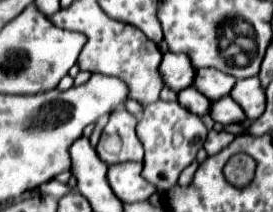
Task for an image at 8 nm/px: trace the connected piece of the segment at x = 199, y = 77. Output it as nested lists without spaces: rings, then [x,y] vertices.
[[[197,69],[195,89],[201,91],[211,101],[231,95],[233,85],[235,85],[235,77],[229,77],[229,73],[221,73],[217,69]]]

